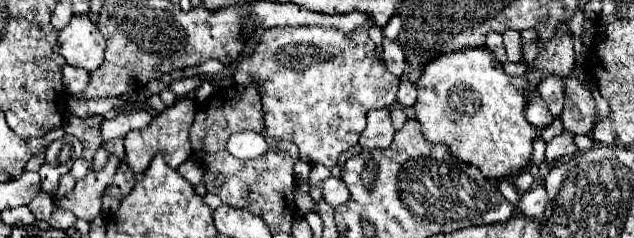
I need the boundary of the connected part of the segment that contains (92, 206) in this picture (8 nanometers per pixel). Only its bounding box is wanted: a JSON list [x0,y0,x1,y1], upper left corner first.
[56,155,120,221]

